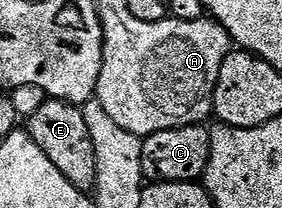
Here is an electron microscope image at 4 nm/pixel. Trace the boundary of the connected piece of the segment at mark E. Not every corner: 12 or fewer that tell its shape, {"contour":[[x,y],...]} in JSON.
{"contour":[[48,99],[26,121],[70,184],[96,180],[93,141],[78,105]]}

